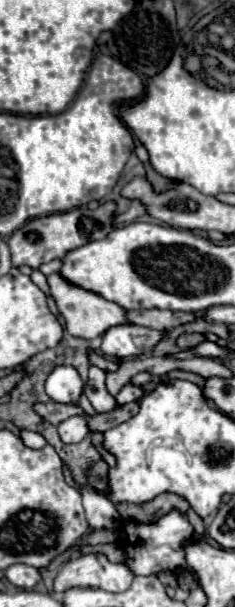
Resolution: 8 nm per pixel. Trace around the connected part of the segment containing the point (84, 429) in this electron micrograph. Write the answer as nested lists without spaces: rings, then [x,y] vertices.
[[[70,417],[58,425],[58,435],[62,443],[80,443],[88,435],[88,425],[82,417]]]

